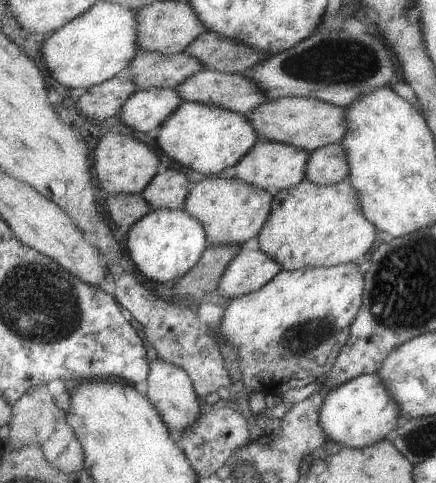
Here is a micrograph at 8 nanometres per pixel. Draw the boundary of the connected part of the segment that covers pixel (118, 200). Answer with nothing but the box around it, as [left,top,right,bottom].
[105,193,154,230]

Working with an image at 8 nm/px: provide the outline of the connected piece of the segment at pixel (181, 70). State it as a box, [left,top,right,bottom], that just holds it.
[126,51,203,89]

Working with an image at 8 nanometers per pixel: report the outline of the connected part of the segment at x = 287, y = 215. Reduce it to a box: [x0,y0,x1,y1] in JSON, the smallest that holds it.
[255,178,377,270]

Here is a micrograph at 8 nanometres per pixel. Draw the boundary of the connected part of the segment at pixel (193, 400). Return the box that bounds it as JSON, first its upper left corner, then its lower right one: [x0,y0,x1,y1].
[146,356,206,435]

